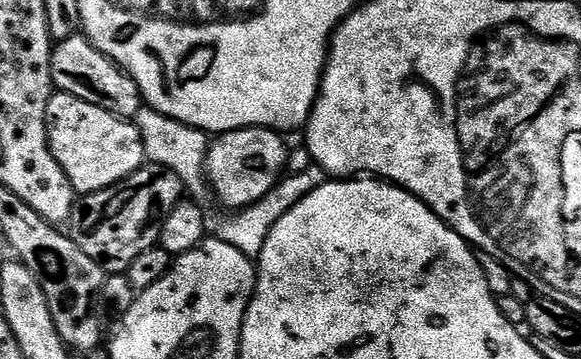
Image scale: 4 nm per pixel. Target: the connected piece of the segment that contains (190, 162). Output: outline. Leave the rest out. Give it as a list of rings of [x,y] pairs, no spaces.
[[[143,107],[138,111],[135,124],[143,139],[146,158],[154,165],[162,165],[175,171],[175,175],[179,175],[179,179],[184,183],[188,196],[192,200],[198,203],[210,200],[211,190],[207,184],[205,171],[205,157],[209,153],[211,144],[210,134],[205,133],[202,129],[179,123],[148,107]]]

